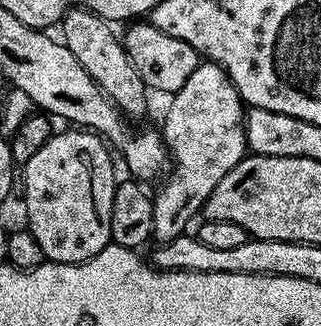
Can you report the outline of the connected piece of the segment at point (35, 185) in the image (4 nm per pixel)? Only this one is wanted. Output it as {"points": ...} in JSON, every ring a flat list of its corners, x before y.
{"points":[[86,128,63,129,67,130,60,134,59,131,52,133,48,141,21,166,21,187,23,202,28,205,26,229,30,230,33,240,41,244,44,259,76,266,79,262,89,261,97,256,97,252,112,245,109,216,113,216,113,192,117,177,115,178,115,166,111,163,112,151,100,135]]}

